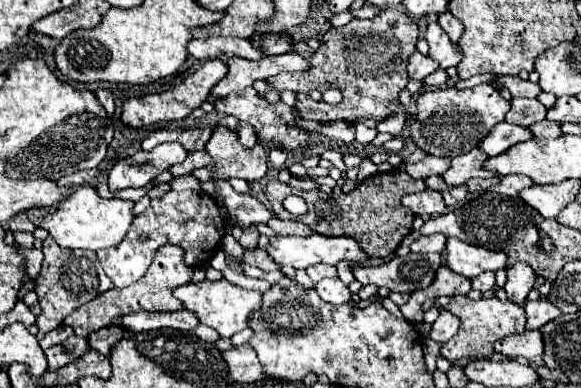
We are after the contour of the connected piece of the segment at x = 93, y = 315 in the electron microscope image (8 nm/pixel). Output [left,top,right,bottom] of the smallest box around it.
[64,245,194,337]

